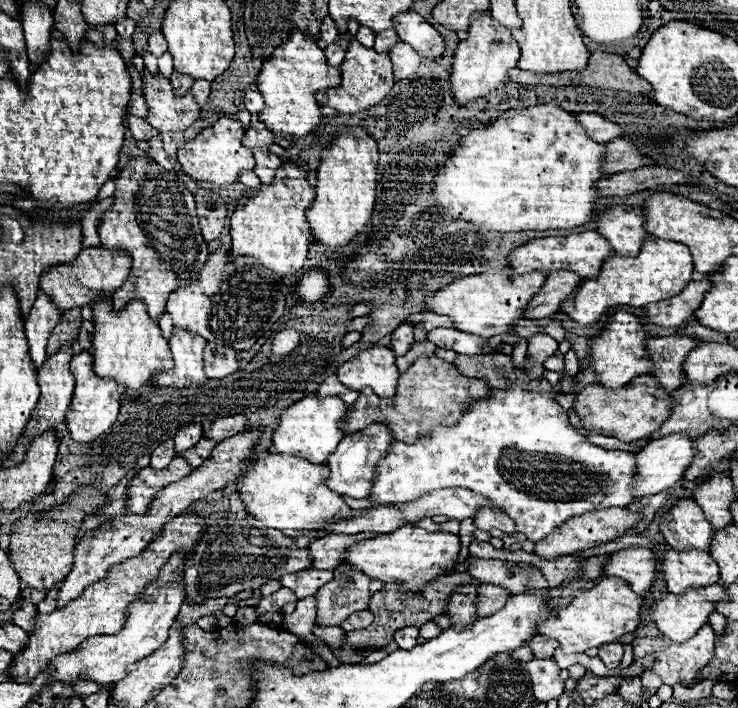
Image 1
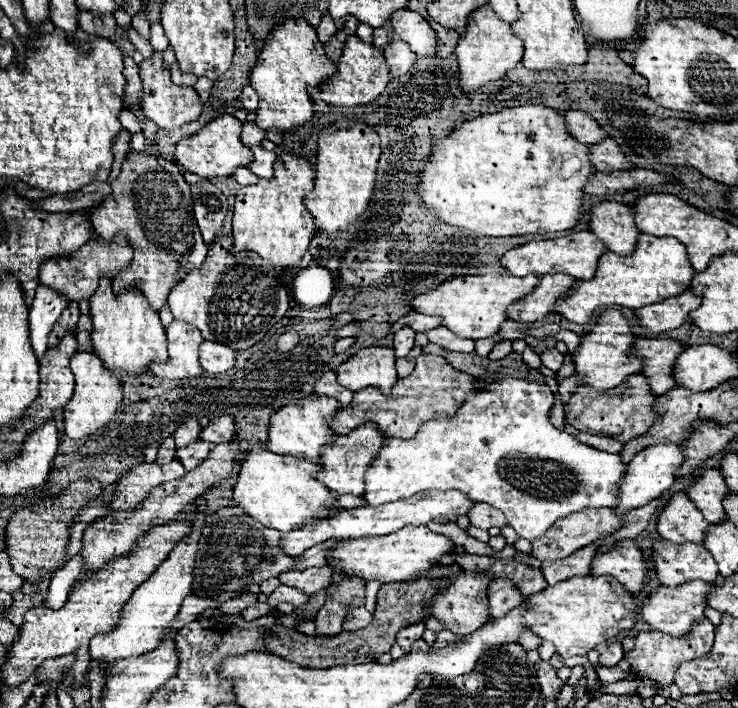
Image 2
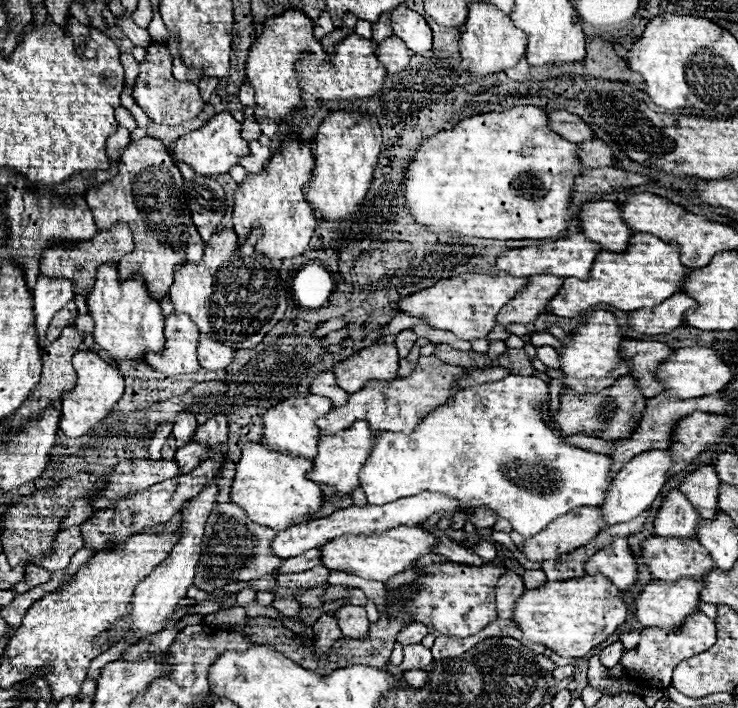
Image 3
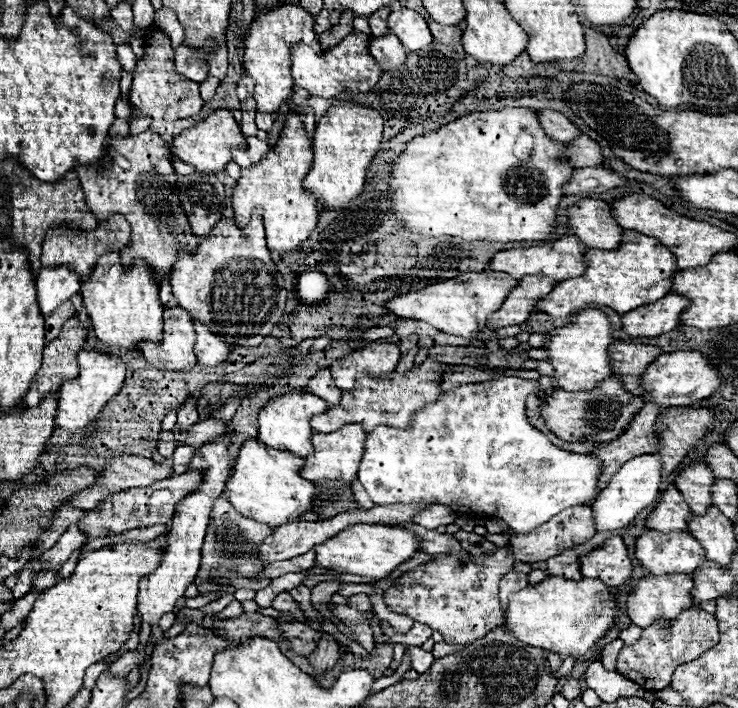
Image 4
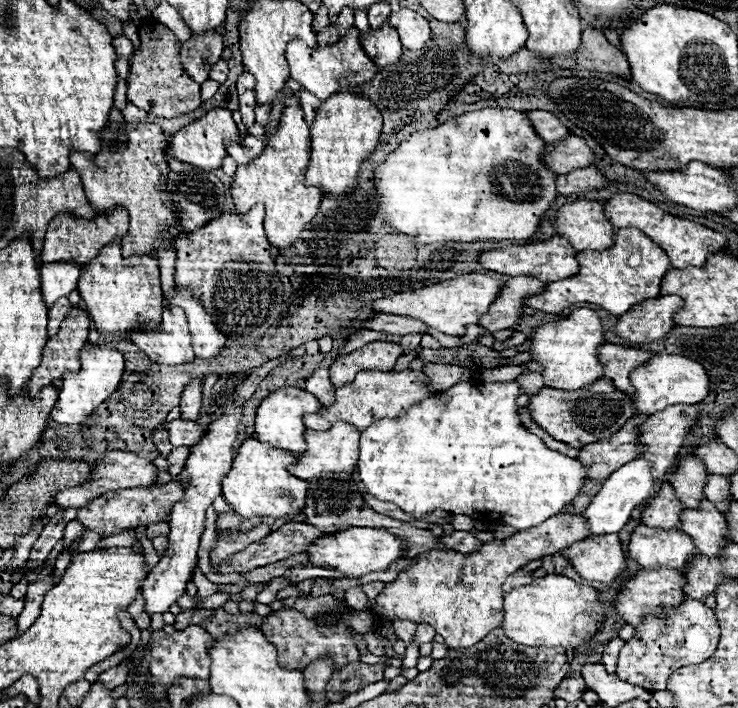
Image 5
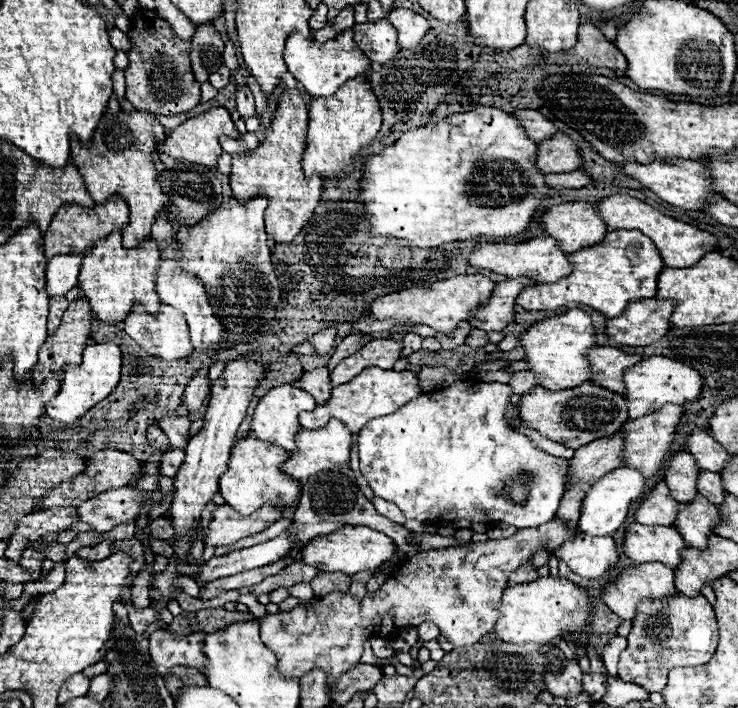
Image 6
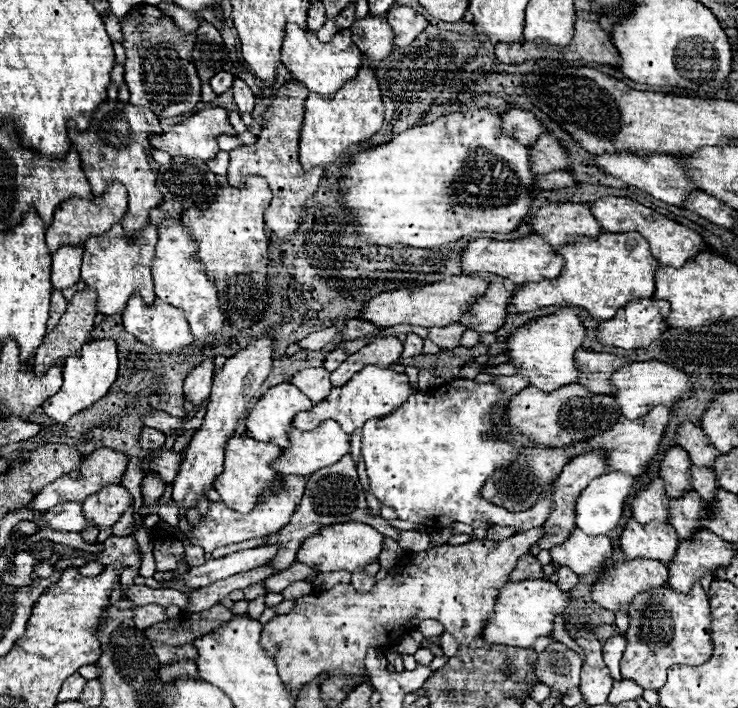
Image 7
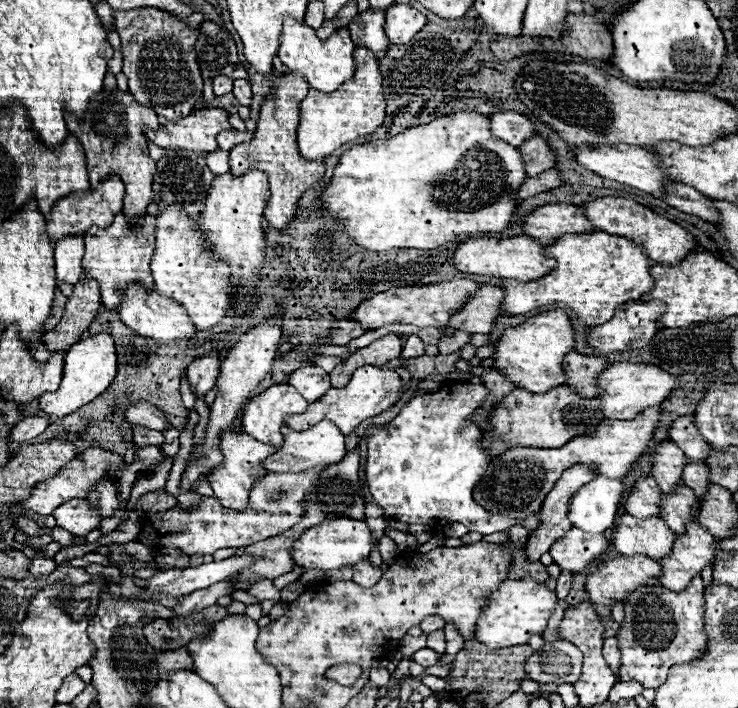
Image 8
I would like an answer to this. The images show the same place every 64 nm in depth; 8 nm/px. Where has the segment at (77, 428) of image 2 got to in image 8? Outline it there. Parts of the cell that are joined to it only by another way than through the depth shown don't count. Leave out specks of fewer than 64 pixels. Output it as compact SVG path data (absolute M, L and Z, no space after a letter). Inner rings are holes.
M100 332L96 336L84 338L82 342L74 344L66 356L64 356L64 374L60 390L48 392L40 398L40 408L50 418L64 418L70 412L90 404L94 398L98 398L114 380L116 376L116 346L110 334Z

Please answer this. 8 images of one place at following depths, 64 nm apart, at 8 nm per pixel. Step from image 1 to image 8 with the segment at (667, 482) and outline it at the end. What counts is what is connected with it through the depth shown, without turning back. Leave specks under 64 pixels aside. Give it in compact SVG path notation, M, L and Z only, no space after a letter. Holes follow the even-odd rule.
M596 476L570 500L572 526L588 534L604 534L614 526L624 482L620 478Z

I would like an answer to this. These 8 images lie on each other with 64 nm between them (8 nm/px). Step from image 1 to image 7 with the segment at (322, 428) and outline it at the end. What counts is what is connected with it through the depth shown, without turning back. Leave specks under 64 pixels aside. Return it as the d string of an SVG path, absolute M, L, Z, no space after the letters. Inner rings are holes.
M292 384L272 386L252 408L246 418L248 434L254 440L288 448L288 430L298 412L310 410L314 404Z

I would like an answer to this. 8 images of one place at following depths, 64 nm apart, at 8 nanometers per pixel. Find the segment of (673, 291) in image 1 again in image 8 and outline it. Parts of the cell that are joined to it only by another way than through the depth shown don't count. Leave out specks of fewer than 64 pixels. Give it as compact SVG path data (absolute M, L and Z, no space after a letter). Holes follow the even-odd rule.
M594 232L592 236L564 236L558 244L550 244L546 254L558 260L556 270L532 282L508 280L504 284L502 316L526 314L540 306L560 306L584 324L598 326L612 318L618 304L638 300L654 288L650 276L652 260L644 254L640 244L622 236L604 232Z

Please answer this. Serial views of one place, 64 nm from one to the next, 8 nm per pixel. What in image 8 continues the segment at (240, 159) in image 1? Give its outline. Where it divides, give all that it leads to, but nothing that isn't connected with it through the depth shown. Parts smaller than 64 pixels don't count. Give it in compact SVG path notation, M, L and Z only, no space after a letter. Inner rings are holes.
M200 108L188 114L184 120L162 126L160 132L148 130L146 136L166 150L190 150L198 156L206 156L218 148L216 136L222 130L232 130L228 124L228 112L222 108Z

